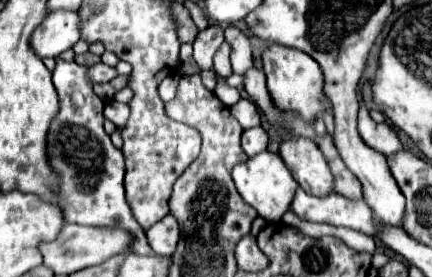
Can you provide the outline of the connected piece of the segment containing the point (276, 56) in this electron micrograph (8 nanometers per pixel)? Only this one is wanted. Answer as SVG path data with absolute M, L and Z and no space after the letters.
M270 45L264 49L262 53L262 63L264 63L264 73L268 79L268 91L272 95L272 101L276 103L276 107L288 111L296 111L304 117L304 121L312 123L318 113L324 113L326 105L324 105L324 93L322 93L322 85L324 85L324 75L320 65L306 55L304 51L292 49L292 47L280 47L280 45Z

